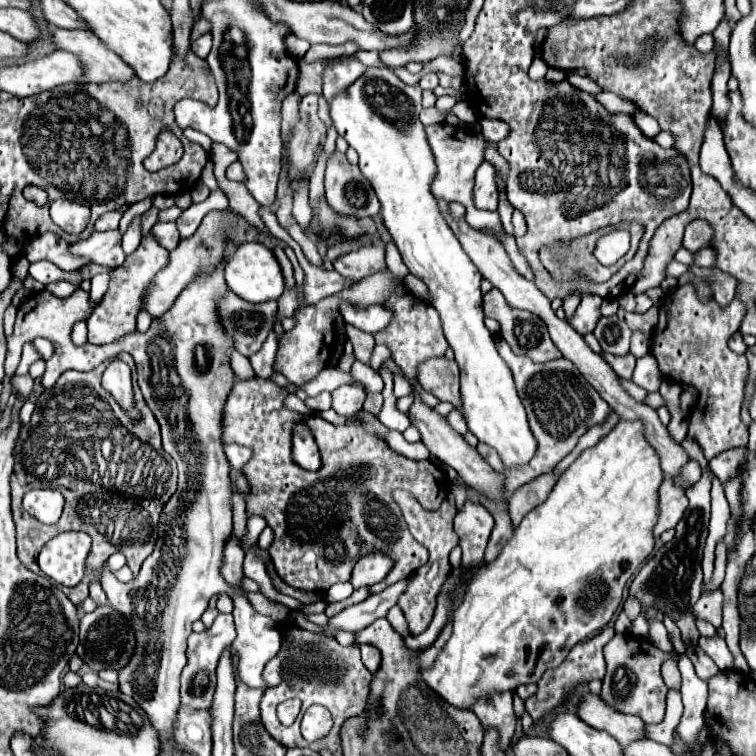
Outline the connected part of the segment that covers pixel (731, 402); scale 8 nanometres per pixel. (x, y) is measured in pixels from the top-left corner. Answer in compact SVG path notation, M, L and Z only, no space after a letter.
M681 286L667 296L665 304L661 306L661 320L653 330L651 352L657 358L663 376L681 384L691 384L699 390L699 412L692 411L689 416L687 438L701 446L707 460L723 450L747 446L747 428L743 426L739 412L749 366L745 356L731 352L727 346L731 334L739 330L743 316L745 306L739 300L733 300L727 308L719 308L715 300L703 304L693 286Z

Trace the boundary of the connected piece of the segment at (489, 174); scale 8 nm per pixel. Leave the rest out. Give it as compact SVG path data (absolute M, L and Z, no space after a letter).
M483 162L477 168L473 202L481 210L497 210L497 186L495 186L495 168L489 162Z

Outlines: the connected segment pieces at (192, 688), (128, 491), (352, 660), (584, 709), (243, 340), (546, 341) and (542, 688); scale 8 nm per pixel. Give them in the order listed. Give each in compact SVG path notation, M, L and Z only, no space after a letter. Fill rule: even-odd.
M219 614L209 630L189 636L187 666L181 672L181 704L183 706L189 706L193 710L207 710L211 706L213 692L215 692L215 668L217 668L217 662L219 662L225 646L233 644L235 636L237 636L237 632L235 632L235 624L233 624L231 614Z
M119 354L117 360L123 360L131 366L133 372L133 402L139 410L139 418L131 418L119 402L101 386L101 376L107 368L107 362L97 366L93 372L65 372L55 382L53 388L45 390L35 404L35 412L31 416L29 426L21 426L17 446L13 450L15 456L15 470L11 476L11 508L13 508L13 520L17 524L17 556L19 560L36 574L43 574L37 563L39 550L47 540L57 536L65 530L83 530L93 538L91 556L87 558L85 576L81 584L69 588L60 586L60 590L73 602L81 604L89 596L89 584L93 578L101 578L103 564L107 558L115 552L121 552L127 558L127 566L137 576L143 560L153 552L155 540L157 540L157 522L159 514L165 506L165 502L173 496L177 490L177 466L173 458L165 454L161 448L161 434L159 424L153 416L153 412L147 408L143 394L137 386L137 372L135 362L129 354ZM31 488L65 488L65 508L63 516L57 524L41 524L33 516L27 516L27 512L21 506L21 498Z
M287 628L283 632L283 636L287 640L293 640L293 648L291 648L291 656L285 668L285 680L275 686L265 690L263 700L261 700L261 722L265 726L265 730L271 734L273 740L277 740L281 746L285 748L311 748L311 750L321 750L321 748L329 748L331 752L337 748L337 740L339 740L339 728L341 722L345 722L345 718L351 716L359 716L365 708L365 698L369 694L369 682L371 682L371 672L363 666L361 656L359 656L359 646L341 646L335 638L327 638L327 636L319 636L301 628ZM287 678L293 680L293 686L287 684ZM289 698L299 698L303 702L301 714L299 718L287 728L283 726L277 716L275 716L275 708L277 704L281 704L283 700ZM313 704L321 704L327 706L327 710L333 716L333 730L325 736L325 740L321 742L307 742L301 736L299 730L299 722L303 712L313 706Z
M587 692L579 706L577 716L589 724L595 730L605 730L611 734L621 746L627 746L633 740L643 738L643 720L631 714L621 714L619 710L613 710L613 706L605 706L605 700L601 696Z
M227 292L219 300L219 316L225 332L231 336L233 346L243 356L253 356L261 350L269 332L273 330L273 318L277 314L275 302L251 304L237 294Z
M493 288L491 292L487 292L483 296L483 310L485 310L485 316L489 318L495 318L499 324L501 324L501 336L505 338L505 342L511 346L511 350L519 356L527 356L531 358L533 362L547 362L547 360L555 360L561 356L561 352L557 350L557 346L553 344L553 340L549 338L549 332L547 332L547 326L541 318L537 318L535 314L527 312L527 310L517 310L517 308L511 308L507 304L507 300L503 298L503 294Z
M611 626L603 628L601 634L597 634L595 638L577 644L577 646L567 654L567 658L561 662L561 666L551 668L549 674L543 674L543 678L537 682L537 692L525 702L525 708L527 708L527 712L531 714L531 718L533 718L535 722L541 720L541 716L543 716L545 712L549 712L549 710L555 708L557 704L561 704L565 692L567 692L569 688L573 688L575 684L589 682L589 680L593 680L593 678L603 678L603 674L605 674L603 646L613 638L613 634L615 634L615 630L613 630Z

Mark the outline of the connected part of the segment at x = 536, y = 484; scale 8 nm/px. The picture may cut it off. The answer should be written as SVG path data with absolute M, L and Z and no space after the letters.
M549 472L545 476L535 478L533 482L525 484L509 498L509 514L511 514L513 526L517 526L527 512L531 512L535 506L539 506L547 498L547 494L555 486L555 482L557 482L557 476L553 472Z

